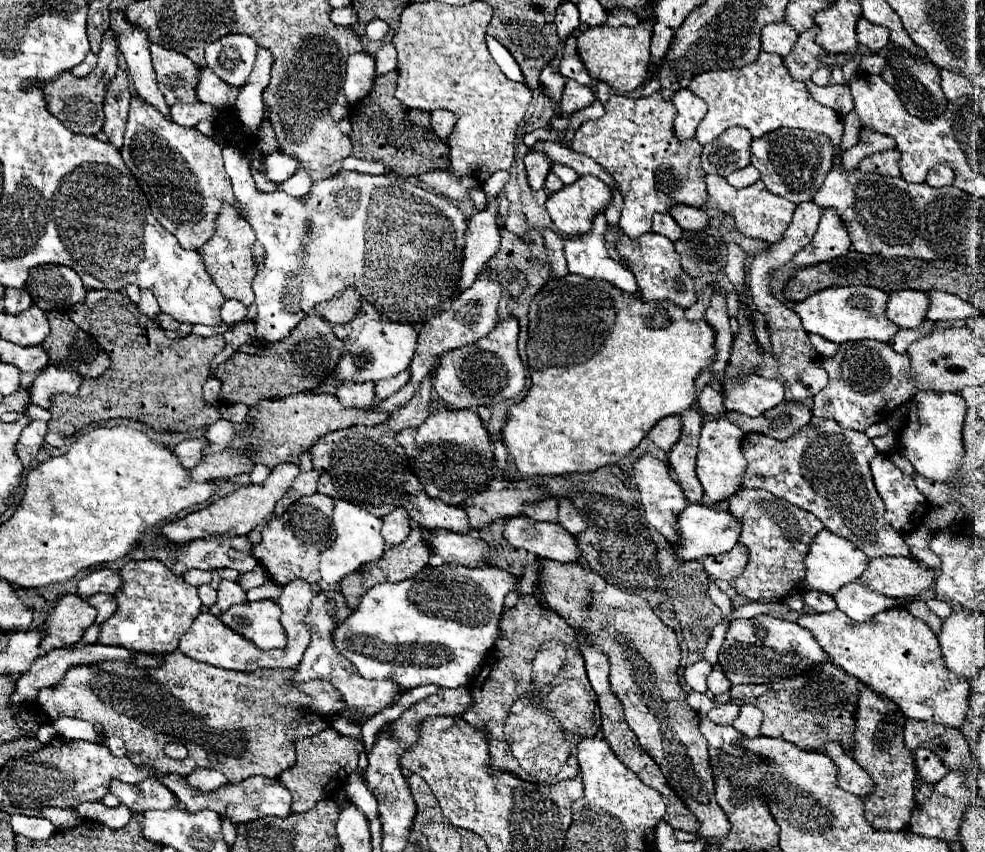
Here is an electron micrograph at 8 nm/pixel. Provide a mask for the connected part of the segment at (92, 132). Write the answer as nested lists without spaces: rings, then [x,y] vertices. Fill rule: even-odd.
[[[108,28],[104,40],[102,40],[102,50],[98,54],[96,68],[84,76],[84,78],[70,78],[70,72],[66,72],[66,76],[60,76],[58,80],[44,84],[44,92],[46,92],[46,104],[50,108],[50,112],[72,132],[76,134],[86,134],[86,136],[96,136],[102,130],[104,124],[104,96],[106,96],[106,88],[110,84],[110,80],[114,78],[116,70],[118,70],[118,46],[116,40],[112,40],[110,36],[114,36],[114,30]]]

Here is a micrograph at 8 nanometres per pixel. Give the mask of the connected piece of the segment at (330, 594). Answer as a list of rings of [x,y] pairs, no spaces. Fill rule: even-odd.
[[[326,590],[326,592],[320,592],[312,598],[312,606],[310,606],[310,614],[308,614],[308,626],[312,632],[312,642],[310,642],[308,650],[304,652],[300,666],[292,672],[288,686],[296,686],[296,684],[308,682],[312,678],[322,678],[322,680],[330,682],[344,696],[344,702],[348,706],[360,708],[366,714],[366,718],[370,718],[370,716],[378,714],[380,710],[384,710],[386,706],[394,704],[396,696],[400,694],[400,688],[396,688],[396,684],[390,680],[380,680],[380,682],[364,680],[362,676],[358,676],[358,670],[354,668],[354,664],[350,664],[342,654],[338,654],[332,634],[334,634],[336,626],[342,624],[348,616],[350,616],[350,608],[346,604],[346,598],[342,592]]]

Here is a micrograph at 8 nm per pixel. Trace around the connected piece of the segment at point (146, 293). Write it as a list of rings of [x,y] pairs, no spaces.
[[[140,290],[140,302],[138,302],[138,308],[142,310],[144,316],[148,316],[152,322],[158,324],[156,316],[162,314],[162,310],[158,308],[158,302],[156,302],[156,298],[154,298],[154,294],[152,294],[150,290]]]

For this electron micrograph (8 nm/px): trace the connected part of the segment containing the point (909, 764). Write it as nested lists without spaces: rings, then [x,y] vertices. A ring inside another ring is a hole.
[[[868,688],[862,690],[856,710],[854,724],[854,746],[852,758],[860,764],[860,768],[872,778],[874,788],[864,798],[864,818],[876,830],[902,830],[910,822],[910,814],[916,806],[914,800],[914,778],[916,768],[910,756],[910,750],[904,744],[904,722],[906,718],[894,704],[874,696]]]

